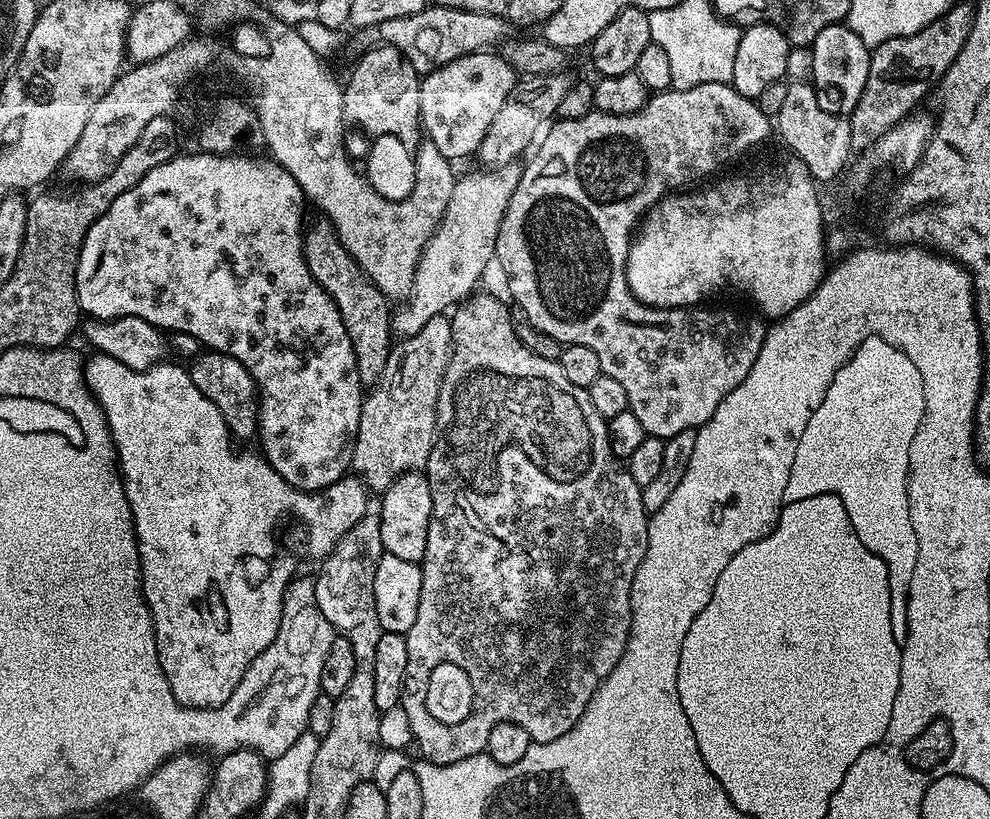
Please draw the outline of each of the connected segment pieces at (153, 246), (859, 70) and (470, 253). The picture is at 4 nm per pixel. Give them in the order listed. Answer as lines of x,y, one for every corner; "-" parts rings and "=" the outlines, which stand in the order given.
199,150
193,156
173,155
171,160
154,166
137,184
130,186
90,226
82,242
76,267
76,297
81,313
94,320
113,320
119,316
133,316
150,322
155,328
169,333
185,332
193,335
201,346
214,352
229,352
250,374
258,393
258,441
264,449
262,455
268,464
289,486
303,492
323,492
324,489
349,475
352,468
352,447
360,421
360,407
364,404
358,366
354,358
354,346
342,326
342,318
334,302
322,286
310,274
304,261
302,225
304,220
304,191
290,178
279,162
264,154
233,154
219,156
=
847,23
831,24
814,38
810,46
812,54
812,74
810,83
816,91
818,106
829,114
851,116
854,106
858,106
858,98
862,98
862,90
866,86
866,77
870,75
872,54
869,45
863,44
852,32
=
519,163
504,164
498,170
479,170
472,172
469,176
461,175
454,186
454,194
450,194
448,209
442,214
435,232
428,240
424,253
416,267
416,282
407,297
405,308
400,308
391,313
390,324
401,337
413,336
430,322
430,318
445,315
449,310
455,309
457,305
468,299
477,291
476,283
484,276
488,263
493,263
496,255
496,239
498,230
502,226
502,218
506,214
506,206
514,194
514,190
520,181
522,171

